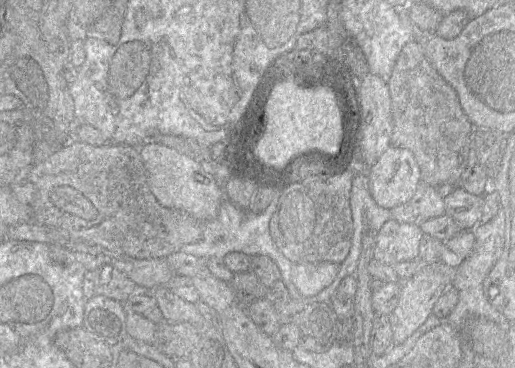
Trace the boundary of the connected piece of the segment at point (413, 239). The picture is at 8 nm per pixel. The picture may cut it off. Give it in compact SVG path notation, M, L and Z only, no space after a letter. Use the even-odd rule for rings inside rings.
M390 219L375 234L374 259L386 265L420 259L423 231L419 223Z

